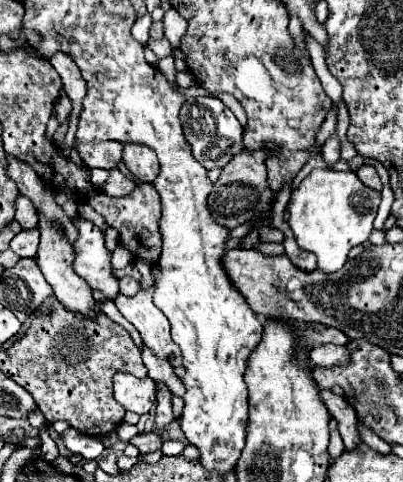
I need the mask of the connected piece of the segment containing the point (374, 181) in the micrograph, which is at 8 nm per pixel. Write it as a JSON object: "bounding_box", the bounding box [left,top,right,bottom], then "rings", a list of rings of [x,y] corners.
{"bounding_box":[356,164,382,190],"rings":[[[362,164],[358,170],[356,170],[356,176],[370,188],[374,190],[380,190],[382,188],[382,182],[380,182],[380,176],[376,172],[374,166],[368,166],[368,164]]]}

